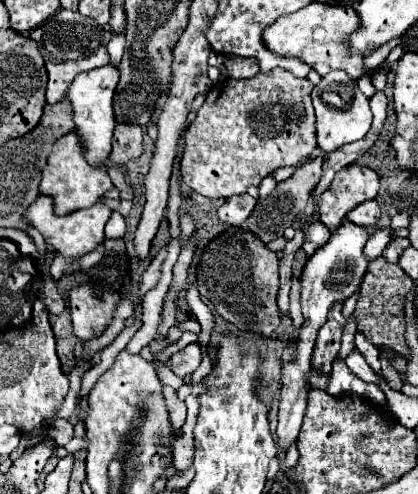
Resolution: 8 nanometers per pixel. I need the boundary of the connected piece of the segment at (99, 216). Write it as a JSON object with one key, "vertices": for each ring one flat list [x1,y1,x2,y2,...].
{"vertices":[[39,195,37,201,33,203,33,207,27,209,25,213,29,219,29,223,39,229,39,233,43,235,43,239,55,249,55,259,51,263,51,275,53,279,61,279,63,275,73,275,73,273,81,273,81,267,77,263,79,257,95,251,103,241,105,241,105,223,107,219,111,217,111,209,107,209,105,203,97,201,95,205,87,207,87,209,79,209,79,211,73,211,69,215,63,215,63,217,57,217,53,213,53,201,51,197,47,195]]}

